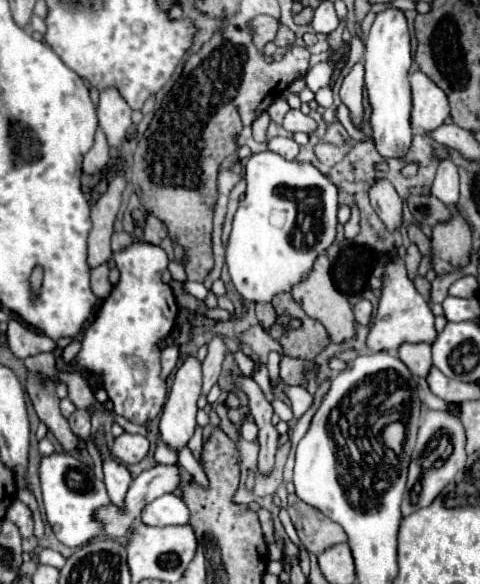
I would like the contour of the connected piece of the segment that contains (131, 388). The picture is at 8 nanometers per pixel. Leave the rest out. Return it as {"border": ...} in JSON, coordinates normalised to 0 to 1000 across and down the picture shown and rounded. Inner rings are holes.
{"border":[[[275,413],[254,430],[233,433],[233,447],[250,464],[250,481],[217,512],[200,546],[179,563],[171,598],[163,601],[150,625],[213,646],[213,659],[238,690],[238,704],[267,721],[296,728],[333,711],[350,673],[350,659],[333,646],[333,584],[350,577],[371,539],[363,502],[354,488],[338,481],[338,464],[354,447],[338,423],[304,413]],[[271,604],[288,608],[308,628],[300,659],[279,649],[271,628],[258,618],[258,608]]]}

